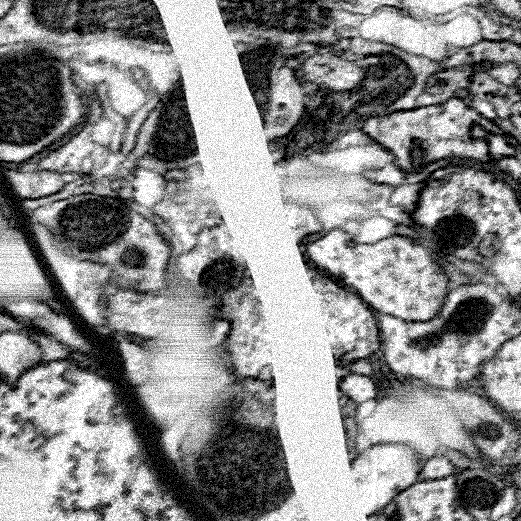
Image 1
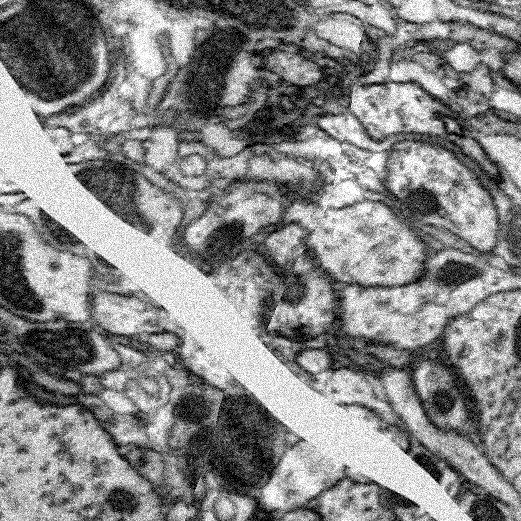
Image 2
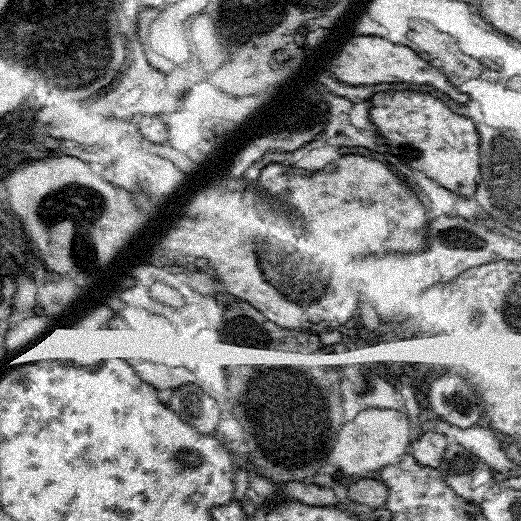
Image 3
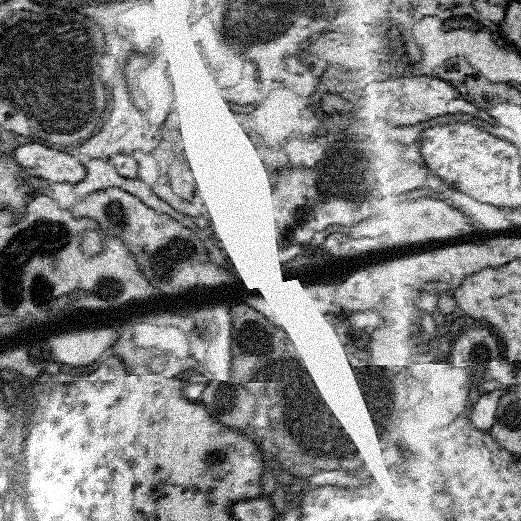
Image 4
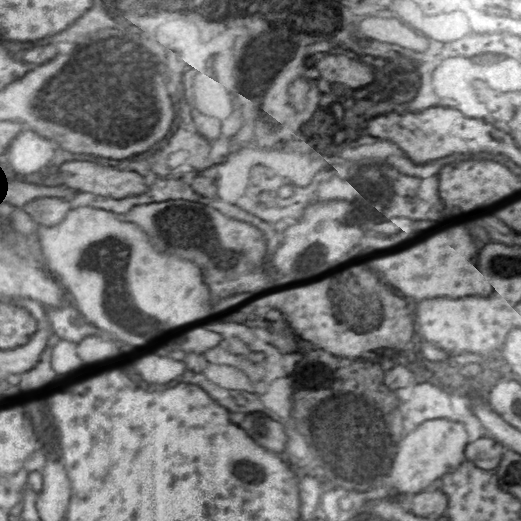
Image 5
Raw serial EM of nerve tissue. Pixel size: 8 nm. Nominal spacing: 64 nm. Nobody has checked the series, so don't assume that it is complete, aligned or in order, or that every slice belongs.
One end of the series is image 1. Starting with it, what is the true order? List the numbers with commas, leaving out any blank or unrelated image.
1, 2, 5, 3, 4

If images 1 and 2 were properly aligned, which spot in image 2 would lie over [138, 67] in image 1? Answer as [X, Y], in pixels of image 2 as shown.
[153, 31]

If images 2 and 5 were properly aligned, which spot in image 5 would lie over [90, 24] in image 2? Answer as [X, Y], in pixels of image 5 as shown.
[141, 72]

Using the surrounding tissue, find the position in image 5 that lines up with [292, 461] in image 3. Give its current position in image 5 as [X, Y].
[361, 476]

